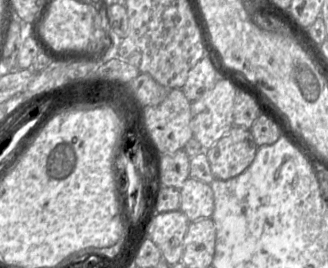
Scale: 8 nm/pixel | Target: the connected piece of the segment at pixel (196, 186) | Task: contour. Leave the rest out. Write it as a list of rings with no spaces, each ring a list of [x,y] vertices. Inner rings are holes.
[[[189,177],[180,189],[180,211],[190,223],[211,218],[214,212],[214,194],[210,184]]]

